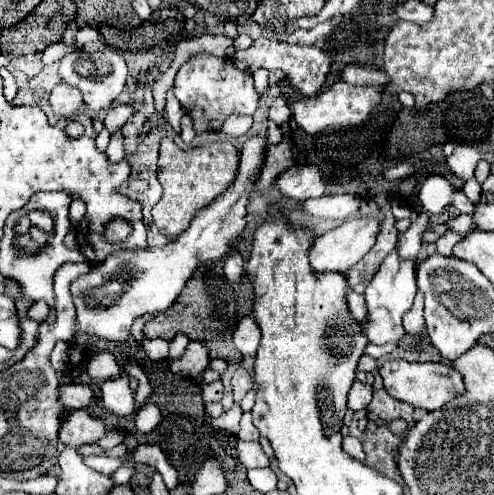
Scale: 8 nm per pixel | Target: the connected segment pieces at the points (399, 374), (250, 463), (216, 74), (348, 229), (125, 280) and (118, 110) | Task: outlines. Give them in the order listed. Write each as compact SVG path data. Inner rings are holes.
M385 359L379 367L379 375L383 377L385 391L399 401L405 401L413 407L421 407L425 411L435 411L443 407L447 401L455 399L463 393L463 377L445 363L409 363L403 359Z
M239 441L237 443L237 451L239 451L239 459L241 463L247 467L247 469L253 469L253 467L269 467L269 457L265 455L265 451L261 449L259 441L253 441L253 443L245 443L245 441Z
M207 53L191 57L189 61L185 61L181 65L181 69L175 75L173 93L181 101L183 109L193 117L197 133L219 131L221 123L231 113L253 115L257 109L257 101L259 101L251 73L237 71L231 63L231 59L215 57L215 55L207 55Z
M357 217L323 233L311 247L311 267L315 271L349 271L373 249L379 225L375 217Z
M255 135L243 145L233 185L229 185L207 207L199 209L191 227L179 235L179 239L163 247L115 251L101 265L91 265L87 275L81 275L71 283L69 291L77 309L77 323L83 332L89 334L99 329L101 333L113 333L116 342L126 342L137 317L167 311L203 261L221 261L235 249L235 241L247 225L247 203L265 163L267 145L269 141L265 135Z
M117 105L113 109L107 111L107 117L105 117L105 127L109 133L115 133L117 129L121 129L127 119L135 113L135 109L131 105Z

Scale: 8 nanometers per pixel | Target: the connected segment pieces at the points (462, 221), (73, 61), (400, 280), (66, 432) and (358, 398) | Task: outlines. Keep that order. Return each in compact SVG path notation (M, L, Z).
M459 215L459 217L451 219L451 221L447 221L447 225L451 227L451 231L457 231L461 235L469 235L477 227L473 217L469 217L469 215Z
M115 49L95 51L89 55L85 55L85 51L75 51L75 53L69 53L63 57L59 73L65 83L73 83L75 87L81 89L85 105L89 109L97 107L97 95L99 95L99 111L101 111L101 109L109 109L113 99L123 91L125 79L127 79L127 65L125 65L123 55Z
M393 249L379 265L377 273L373 275L371 283L367 285L367 309L369 309L369 323L363 325L365 335L375 345L385 345L387 341L399 341L405 337L405 329L401 325L401 317L407 309L411 309L417 285L415 285L415 269L417 263L413 259L401 259L397 249Z
M73 409L69 413L69 419L65 419L65 423L61 427L59 441L63 445L79 449L81 445L97 443L105 433L107 433L107 425L101 419L91 417L83 409Z
M357 371L357 377L355 377L355 383L349 391L349 401L347 401L347 407L353 409L353 411L361 411L361 409L367 409L367 405L371 403L371 397L373 397L373 373L363 373L363 371Z

